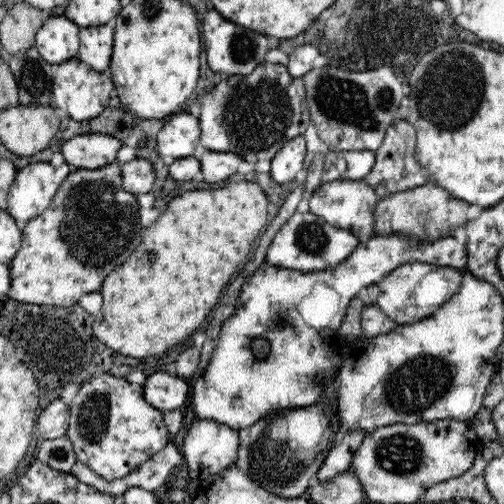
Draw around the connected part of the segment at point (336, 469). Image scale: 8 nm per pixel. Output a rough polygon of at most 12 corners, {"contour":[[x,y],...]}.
{"contour":[[347,432],[314,476],[320,483],[351,471],[365,435]]}

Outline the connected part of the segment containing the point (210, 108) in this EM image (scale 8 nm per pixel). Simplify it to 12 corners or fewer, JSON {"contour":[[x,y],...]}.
{"contour":[[265,63],[200,100],[200,144],[270,160],[312,124],[304,81]]}

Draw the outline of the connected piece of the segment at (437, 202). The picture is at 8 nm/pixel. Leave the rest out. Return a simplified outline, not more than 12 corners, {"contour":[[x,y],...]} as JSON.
{"contour":[[433,183],[377,202],[374,235],[450,236],[465,200]]}

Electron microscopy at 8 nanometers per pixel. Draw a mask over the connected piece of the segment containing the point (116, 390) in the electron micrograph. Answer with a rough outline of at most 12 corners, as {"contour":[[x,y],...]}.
{"contour":[[81,384],[66,437],[106,480],[172,440],[142,385]]}

